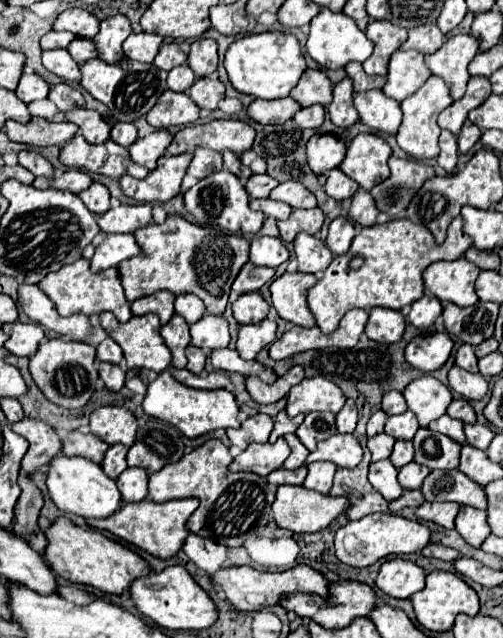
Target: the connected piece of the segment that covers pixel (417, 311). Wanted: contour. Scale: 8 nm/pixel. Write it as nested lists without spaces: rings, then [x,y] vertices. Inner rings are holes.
[[[425,293],[419,301],[415,301],[411,305],[407,321],[411,325],[415,325],[417,329],[429,329],[429,327],[433,327],[435,319],[441,315],[441,311],[443,311],[443,307],[441,307],[439,299],[431,293]]]

